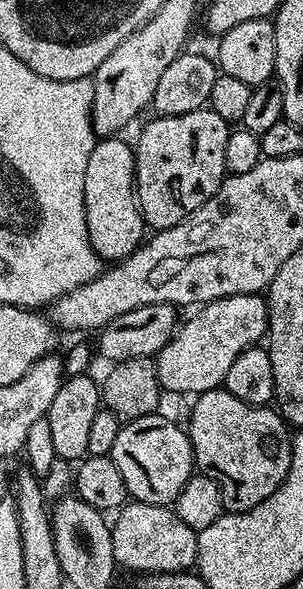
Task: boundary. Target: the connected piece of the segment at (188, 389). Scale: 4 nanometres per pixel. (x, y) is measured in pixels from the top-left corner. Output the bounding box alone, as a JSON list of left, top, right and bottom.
[154,293,267,396]

